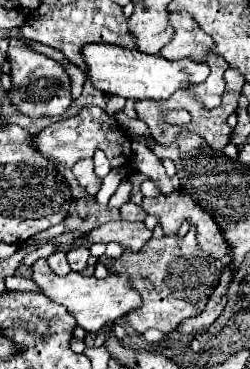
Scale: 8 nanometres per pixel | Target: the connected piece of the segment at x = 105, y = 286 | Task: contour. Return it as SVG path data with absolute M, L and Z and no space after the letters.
M42 259L42 261L34 263L34 281L38 283L38 287L44 291L44 295L48 299L64 305L76 317L76 323L80 327L84 327L86 331L98 331L106 323L116 323L126 313L130 313L132 309L138 309L142 305L140 293L130 285L130 279L126 275L110 273L106 279L96 279L96 277L88 277L88 275L70 271L68 275L60 277L60 275L54 275L52 269L48 267L46 259Z

